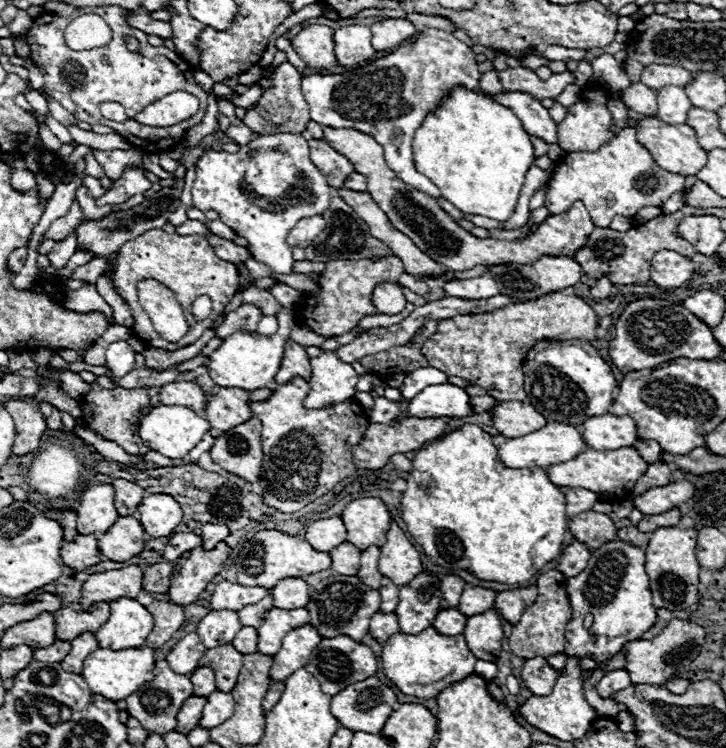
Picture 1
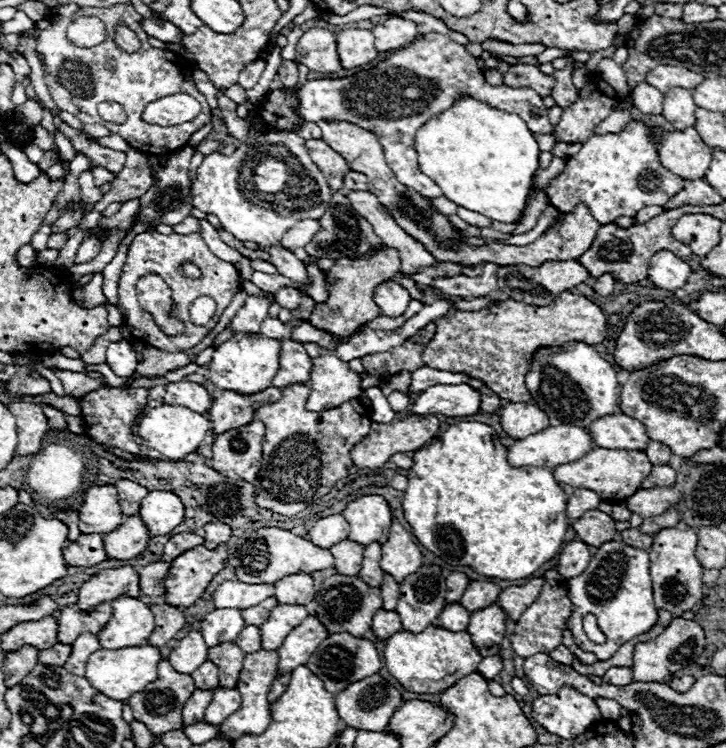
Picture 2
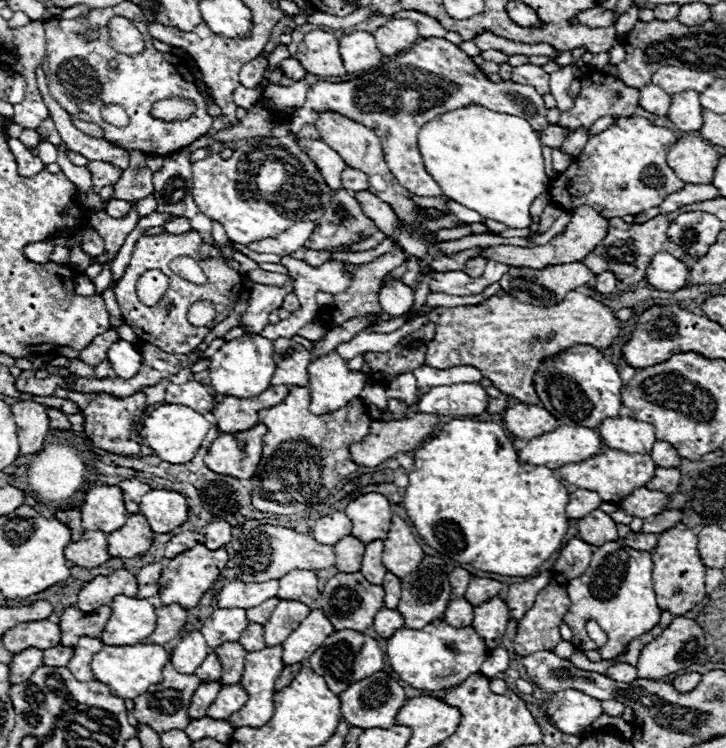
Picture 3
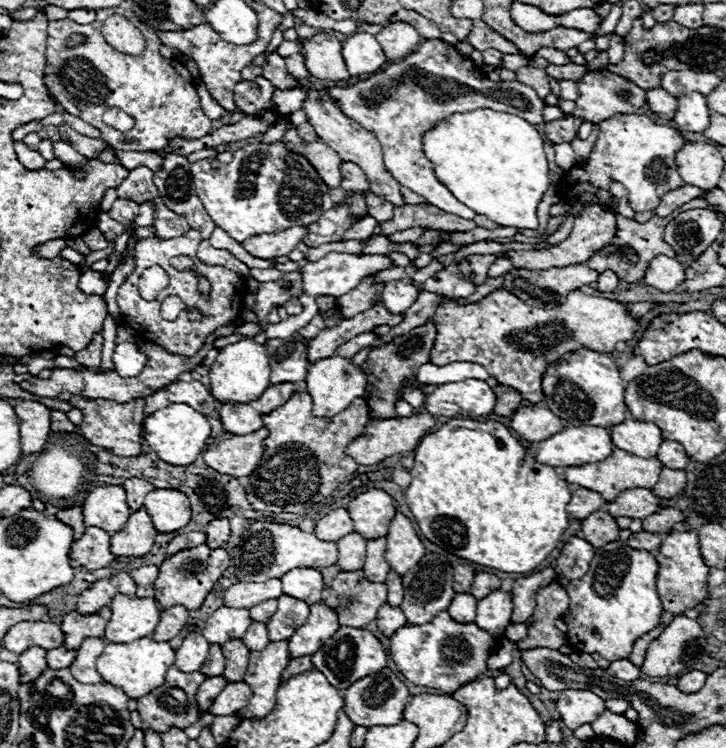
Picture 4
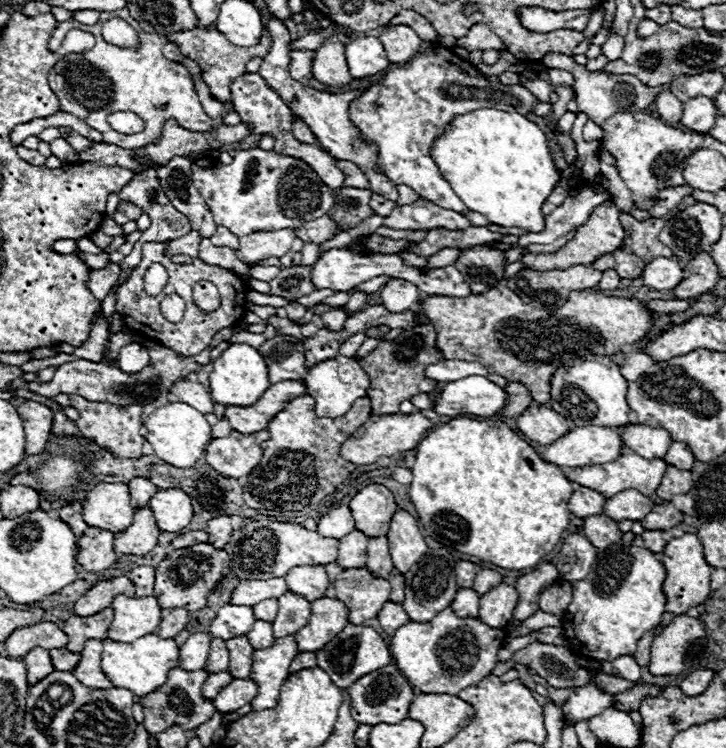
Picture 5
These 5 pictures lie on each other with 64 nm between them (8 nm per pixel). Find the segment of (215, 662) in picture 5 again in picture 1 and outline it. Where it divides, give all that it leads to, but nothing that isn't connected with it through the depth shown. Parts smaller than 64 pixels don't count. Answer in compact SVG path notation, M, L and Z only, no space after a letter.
M204 668L204 670L196 670L190 676L192 684L194 684L194 696L210 696L216 690L216 678L214 672Z

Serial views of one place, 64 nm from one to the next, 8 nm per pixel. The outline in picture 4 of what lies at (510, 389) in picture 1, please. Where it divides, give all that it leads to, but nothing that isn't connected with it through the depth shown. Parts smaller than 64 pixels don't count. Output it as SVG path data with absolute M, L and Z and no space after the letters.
M494 290L492 294L488 294L484 300L476 302L476 304L460 306L454 302L442 302L442 306L434 312L434 326L436 326L438 334L436 334L432 352L430 352L432 364L436 364L436 366L444 366L450 362L480 364L488 370L488 374L492 378L498 380L498 384L510 386L510 388L518 390L526 402L538 404L544 398L542 386L540 386L540 376L548 364L558 362L564 354L568 354L568 350L578 350L580 346L588 346L590 350L600 350L600 352L614 352L616 342L626 342L626 340L634 338L638 320L626 316L624 304L606 300L606 298L588 296L580 290L570 292L564 304L550 308L550 310L532 308L532 306L520 302L520 298L516 298L514 294L510 294L506 290Z

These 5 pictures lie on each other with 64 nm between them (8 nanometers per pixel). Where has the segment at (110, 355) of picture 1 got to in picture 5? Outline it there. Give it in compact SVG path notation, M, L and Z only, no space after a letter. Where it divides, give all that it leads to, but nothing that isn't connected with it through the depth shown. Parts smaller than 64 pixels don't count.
M126 344L120 348L120 354L118 354L118 368L126 374L136 374L140 372L142 368L146 368L150 362L150 356L148 356L148 350L142 348L140 344Z

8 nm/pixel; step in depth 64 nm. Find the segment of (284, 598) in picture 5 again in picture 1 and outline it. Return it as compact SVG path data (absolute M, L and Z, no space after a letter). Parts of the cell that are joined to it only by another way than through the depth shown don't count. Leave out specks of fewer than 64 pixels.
M272 608L266 614L262 626L258 628L256 652L266 654L266 656L274 656L282 646L282 638L290 630L300 628L306 622L308 622L308 610L304 610L304 608L294 608L294 610Z

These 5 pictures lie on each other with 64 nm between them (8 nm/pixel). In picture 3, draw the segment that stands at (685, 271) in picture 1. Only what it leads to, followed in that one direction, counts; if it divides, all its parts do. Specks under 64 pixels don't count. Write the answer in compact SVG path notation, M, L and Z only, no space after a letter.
M658 252L648 270L646 270L646 280L656 288L656 290L664 290L664 292L676 292L680 288L686 286L686 278L688 278L688 268L682 260L674 258L668 252Z

